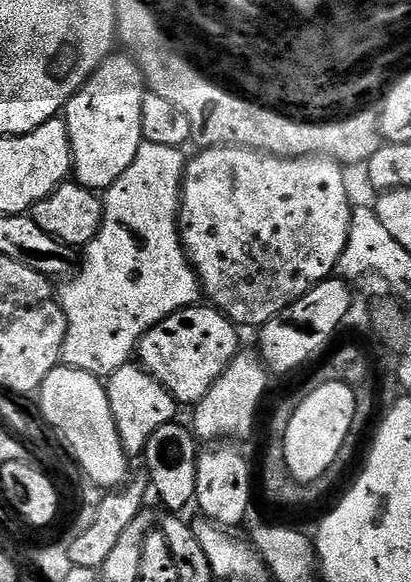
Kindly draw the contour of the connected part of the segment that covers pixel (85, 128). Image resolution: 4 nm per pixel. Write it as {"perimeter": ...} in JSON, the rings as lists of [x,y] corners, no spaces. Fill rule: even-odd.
{"perimeter":[[[114,52],[71,95],[63,117],[73,152],[71,174],[80,186],[104,192],[127,172],[127,168],[131,168],[135,152],[139,152],[143,141],[141,117],[146,93],[145,77],[136,58],[125,52]]]}

